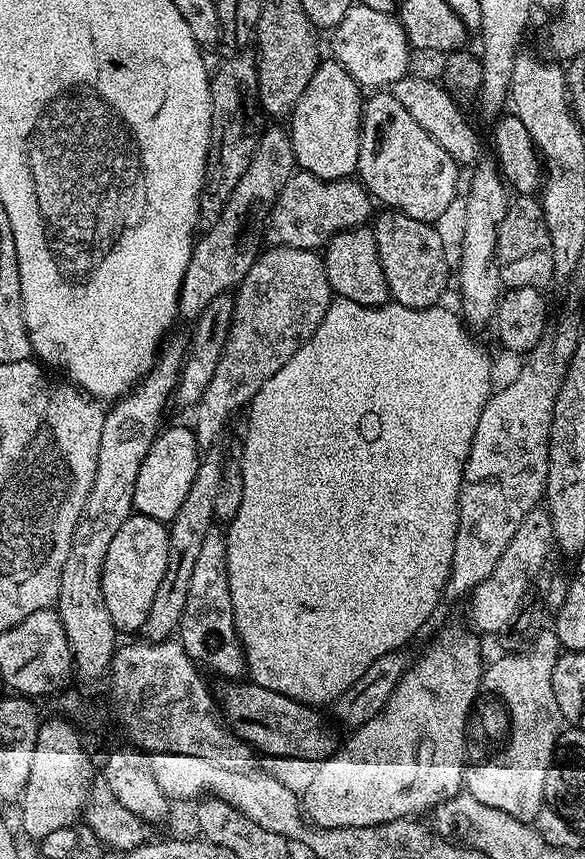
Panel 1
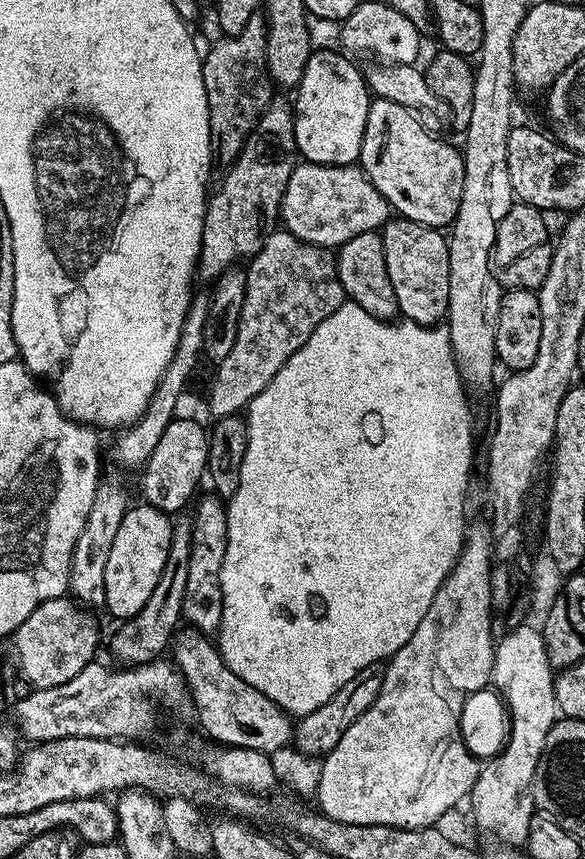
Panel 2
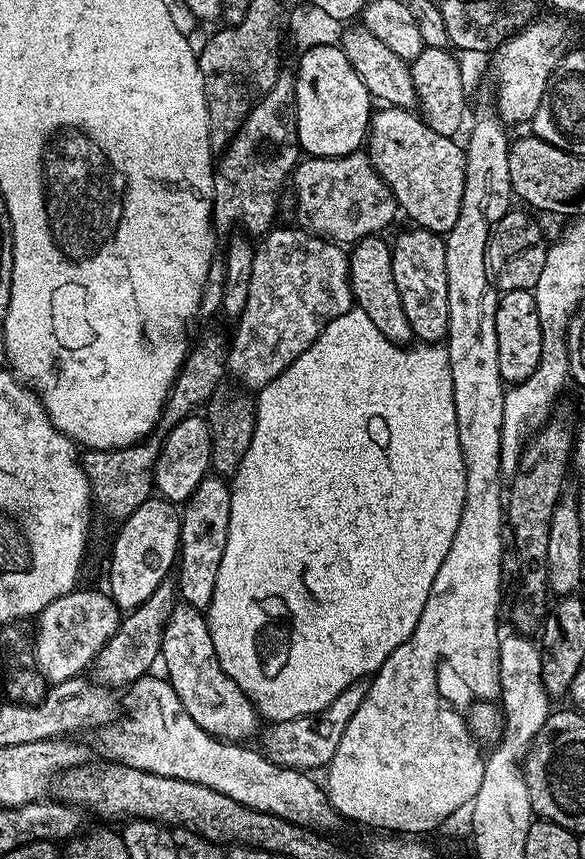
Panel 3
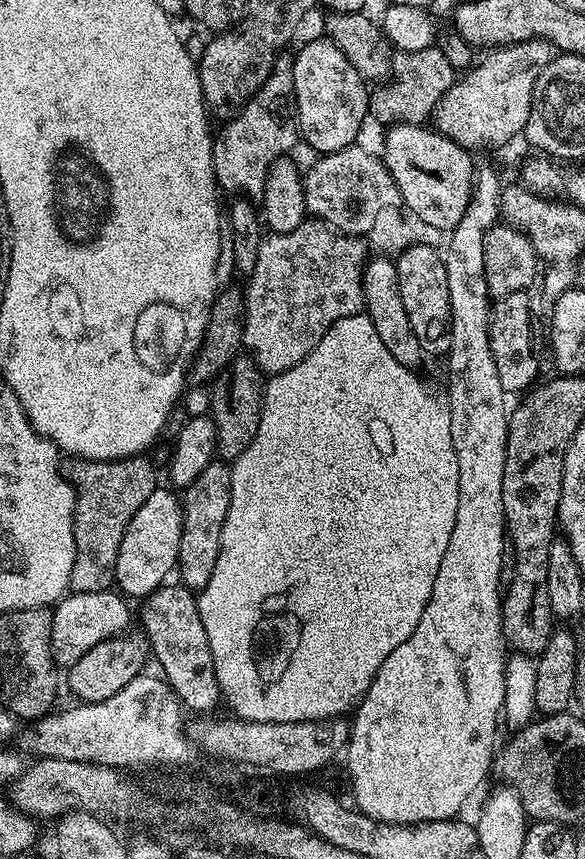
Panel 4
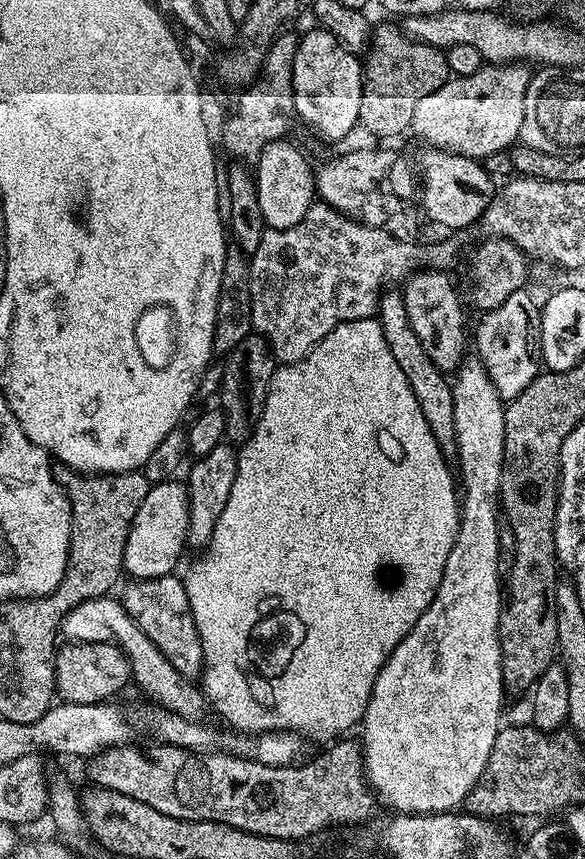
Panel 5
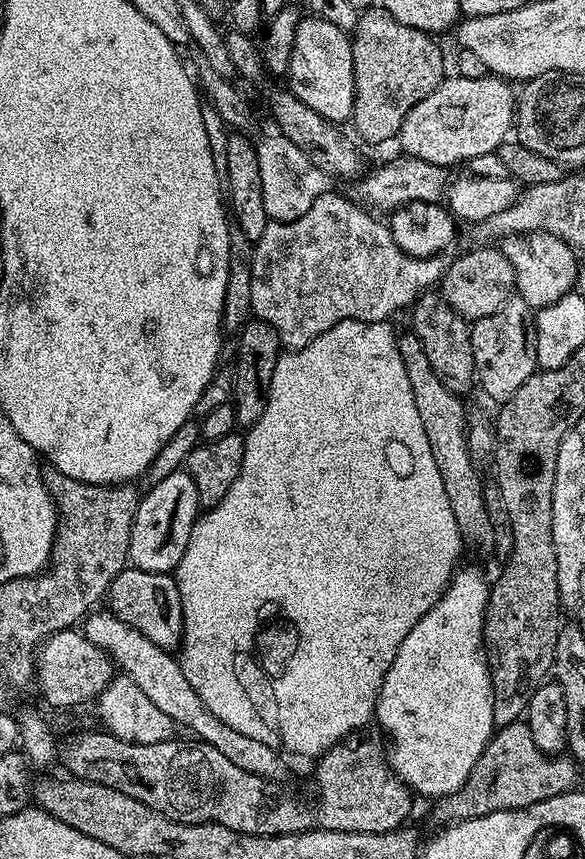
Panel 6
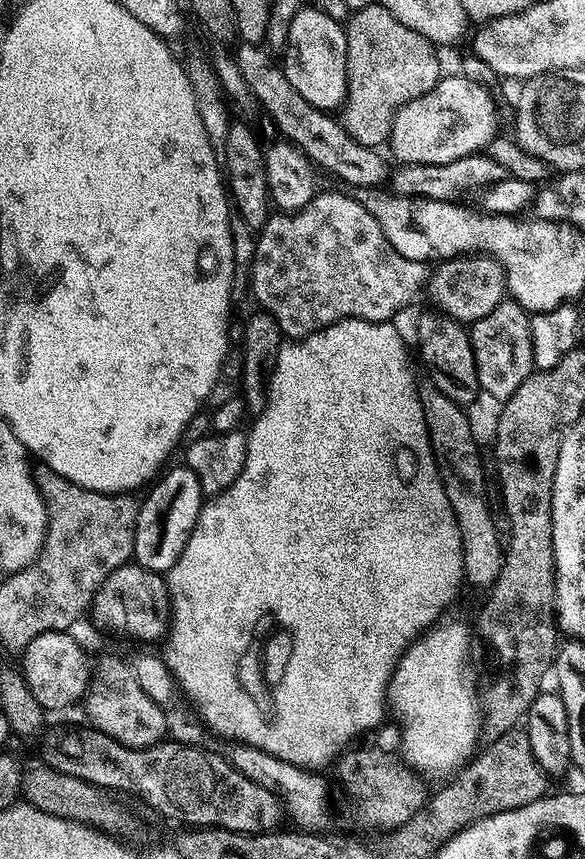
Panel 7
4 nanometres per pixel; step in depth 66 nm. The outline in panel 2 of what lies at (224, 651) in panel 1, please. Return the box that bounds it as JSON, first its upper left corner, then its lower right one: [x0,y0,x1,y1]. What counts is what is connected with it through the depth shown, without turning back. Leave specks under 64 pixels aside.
[182,494,228,634]

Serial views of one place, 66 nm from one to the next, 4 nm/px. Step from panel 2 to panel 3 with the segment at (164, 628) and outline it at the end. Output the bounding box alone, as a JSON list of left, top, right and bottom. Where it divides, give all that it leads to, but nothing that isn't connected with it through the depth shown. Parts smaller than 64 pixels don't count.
[94,579,178,690]

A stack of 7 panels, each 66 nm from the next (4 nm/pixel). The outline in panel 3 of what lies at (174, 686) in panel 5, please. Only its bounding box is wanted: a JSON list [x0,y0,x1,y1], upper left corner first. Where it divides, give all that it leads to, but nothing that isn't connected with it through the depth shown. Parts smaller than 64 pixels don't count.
[32,590,122,685]

